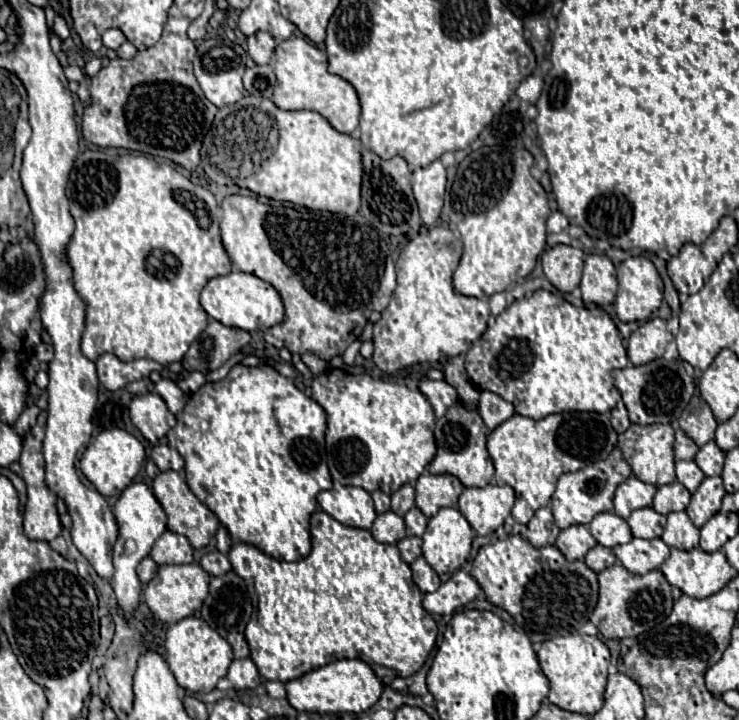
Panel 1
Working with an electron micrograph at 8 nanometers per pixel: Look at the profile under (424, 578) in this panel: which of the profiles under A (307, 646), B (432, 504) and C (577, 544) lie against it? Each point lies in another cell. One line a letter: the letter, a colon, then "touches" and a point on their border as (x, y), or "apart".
A: touches (414, 581)
B: apart
C: apart

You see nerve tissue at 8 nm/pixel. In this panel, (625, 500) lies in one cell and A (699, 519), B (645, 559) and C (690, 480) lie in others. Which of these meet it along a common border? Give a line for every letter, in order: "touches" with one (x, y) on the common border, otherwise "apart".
A: apart
B: apart
C: apart

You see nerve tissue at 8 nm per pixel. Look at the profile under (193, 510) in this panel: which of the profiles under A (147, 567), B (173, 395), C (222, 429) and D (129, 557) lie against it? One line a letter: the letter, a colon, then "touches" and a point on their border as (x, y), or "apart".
A: apart
B: apart
C: touches (199, 499)
D: touches (160, 505)

